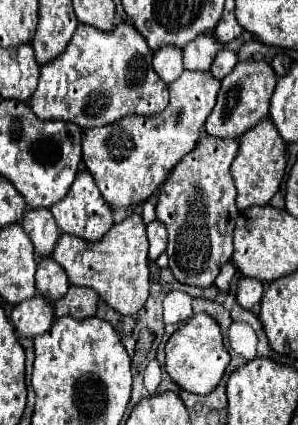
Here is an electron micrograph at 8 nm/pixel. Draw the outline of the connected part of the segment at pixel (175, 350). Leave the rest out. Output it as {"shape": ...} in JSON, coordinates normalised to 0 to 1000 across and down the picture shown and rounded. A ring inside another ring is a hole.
{"shape":[[[654,739],[621,758],[601,776],[581,781],[567,805],[554,809],[554,871],[574,885],[601,913],[614,913],[634,927],[701,927],[721,918],[735,894],[755,880],[755,866],[768,856],[768,828],[748,814],[735,762],[695,739]]]}

